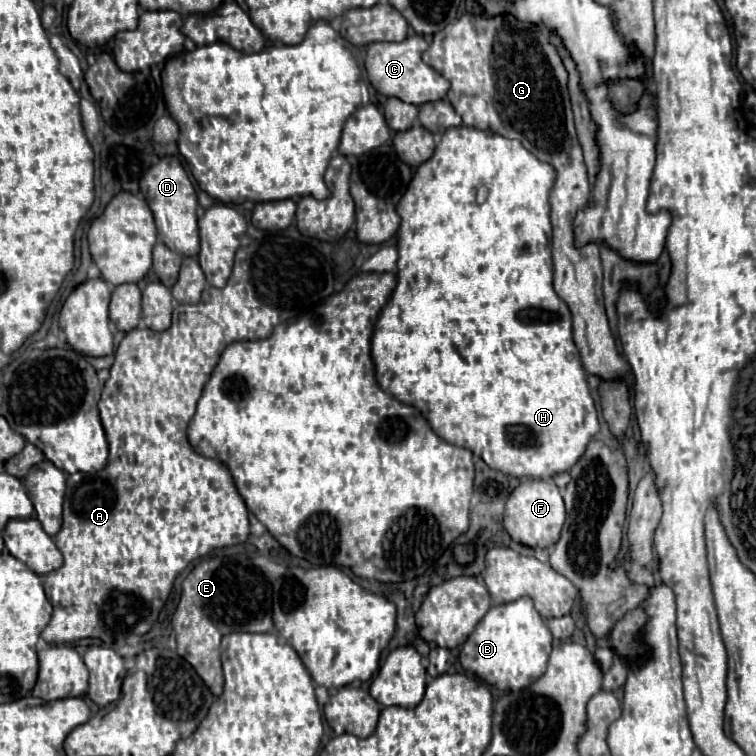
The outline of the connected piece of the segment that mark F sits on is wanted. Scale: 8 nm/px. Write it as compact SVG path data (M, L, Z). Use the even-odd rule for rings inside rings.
M524 479L520 485L510 493L504 511L504 529L510 537L528 547L550 547L558 541L560 529L564 525L564 501L560 489L554 485L552 479Z

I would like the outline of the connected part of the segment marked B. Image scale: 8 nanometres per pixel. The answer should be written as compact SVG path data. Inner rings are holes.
M520 597L518 601L506 605L494 605L486 613L486 617L466 639L460 651L460 663L466 671L472 671L492 687L498 687L502 691L520 691L544 673L550 651L552 635L544 619L534 609L530 597Z

